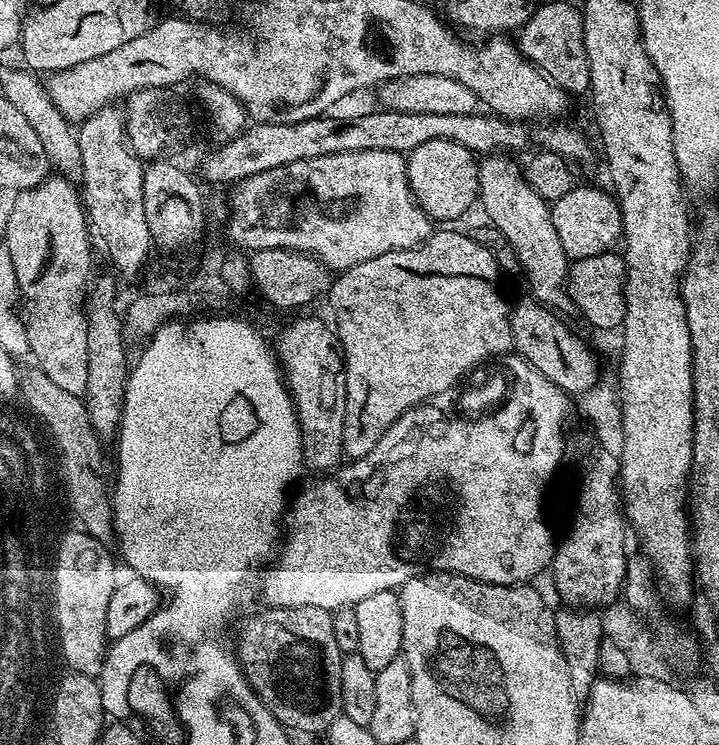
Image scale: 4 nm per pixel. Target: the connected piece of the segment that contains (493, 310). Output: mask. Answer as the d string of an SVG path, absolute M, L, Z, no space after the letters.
M440 230L433 231L431 238L425 244L419 244L417 248L398 250L390 254L378 254L378 258L370 258L370 262L358 262L358 266L347 268L333 279L326 293L326 300L332 303L332 316L336 319L334 331L340 338L340 347L344 354L344 373L346 374L345 457L357 460L370 454L370 450L378 446L382 434L386 434L389 426L402 414L436 398L432 396L442 395L447 388L455 386L456 380L462 379L463 381L476 368L500 358L503 352L513 351L510 300L508 304L503 290L500 289L500 279L502 279L501 270L496 265L494 254L490 254L486 246L478 246L478 242L474 242L470 234L464 233L463 236L460 232L440 232Z

